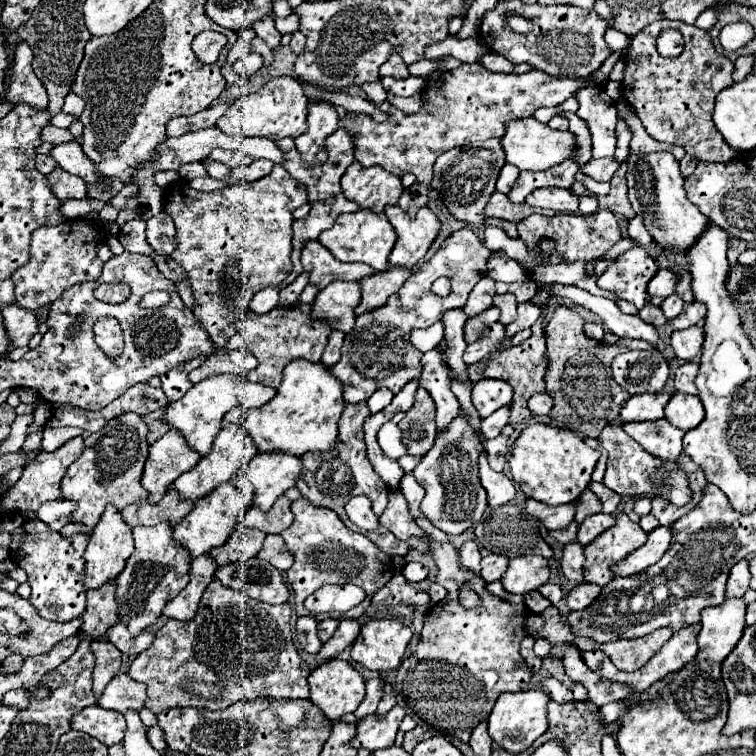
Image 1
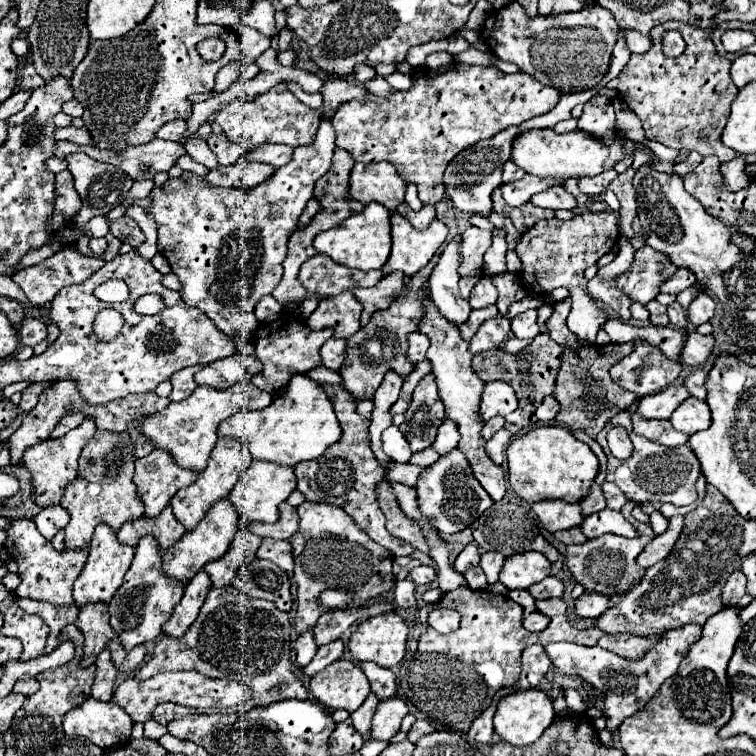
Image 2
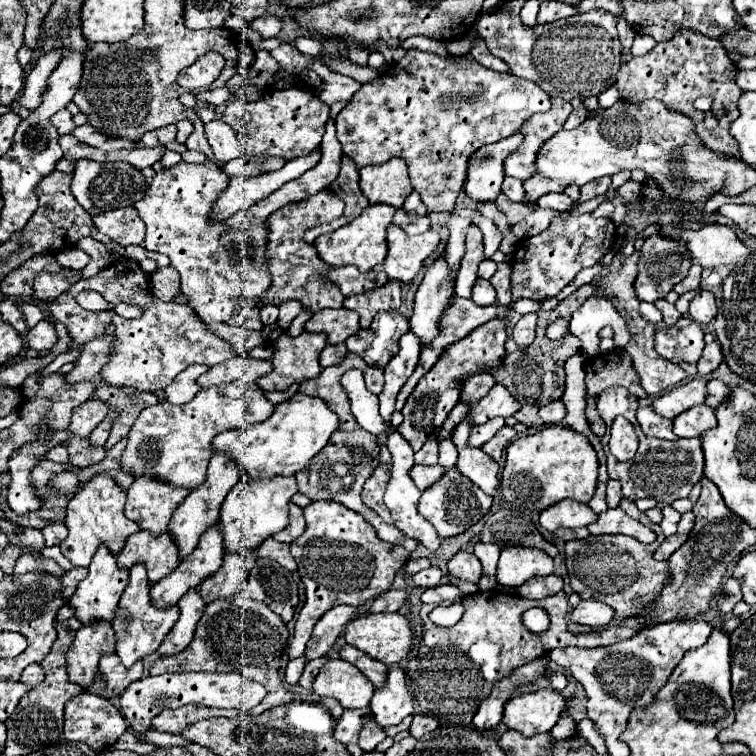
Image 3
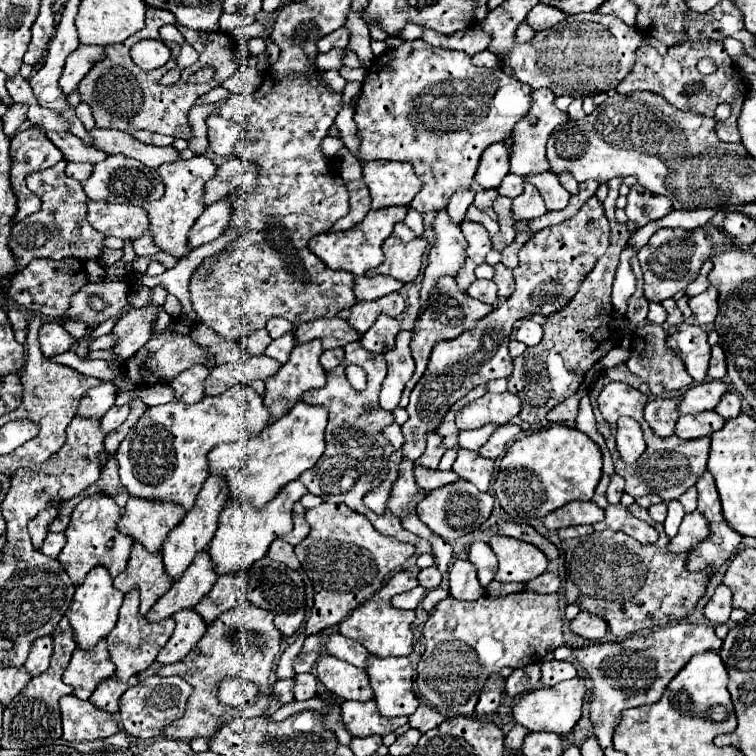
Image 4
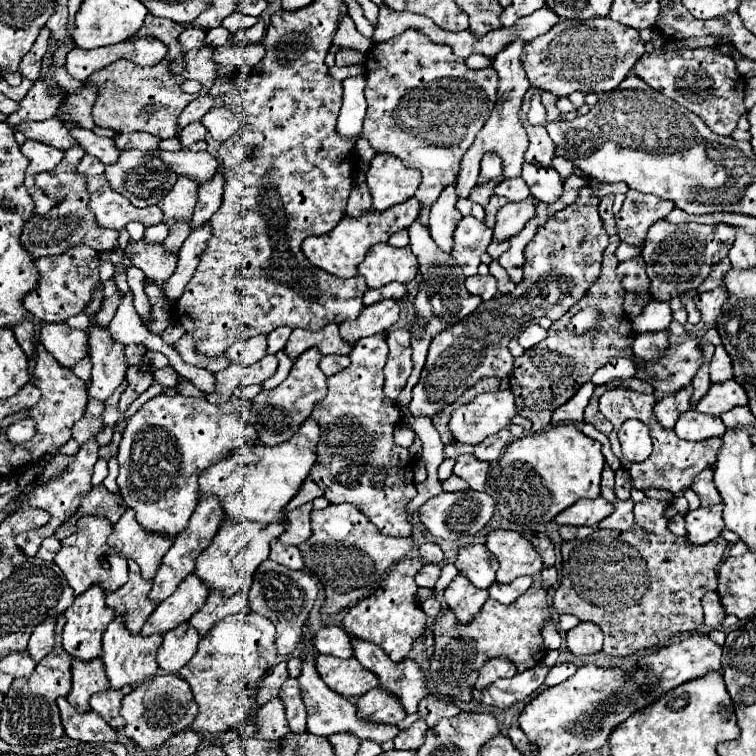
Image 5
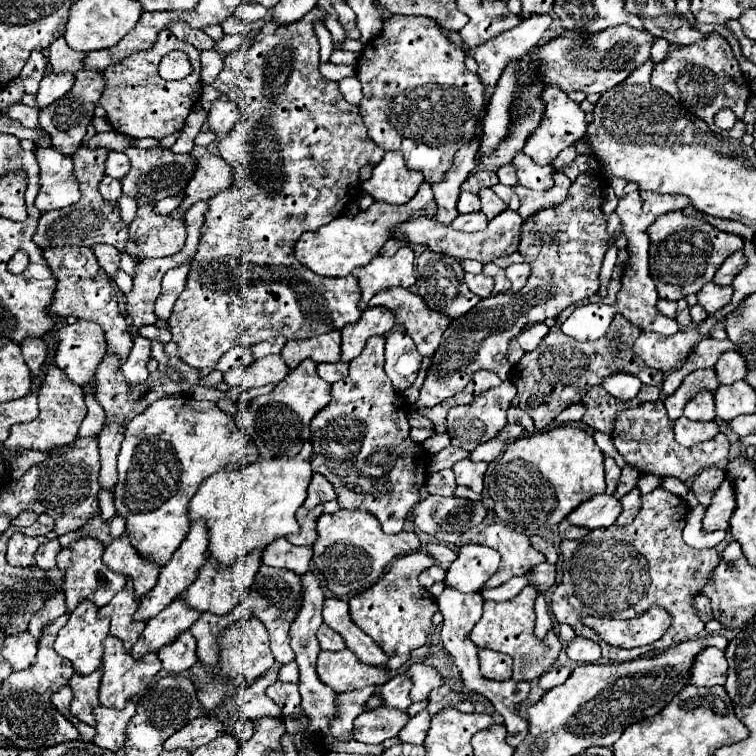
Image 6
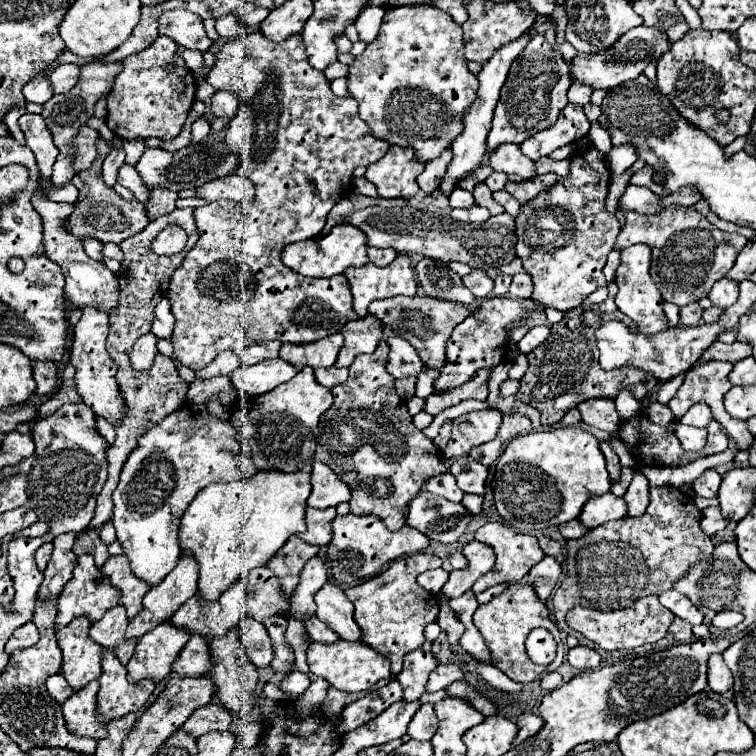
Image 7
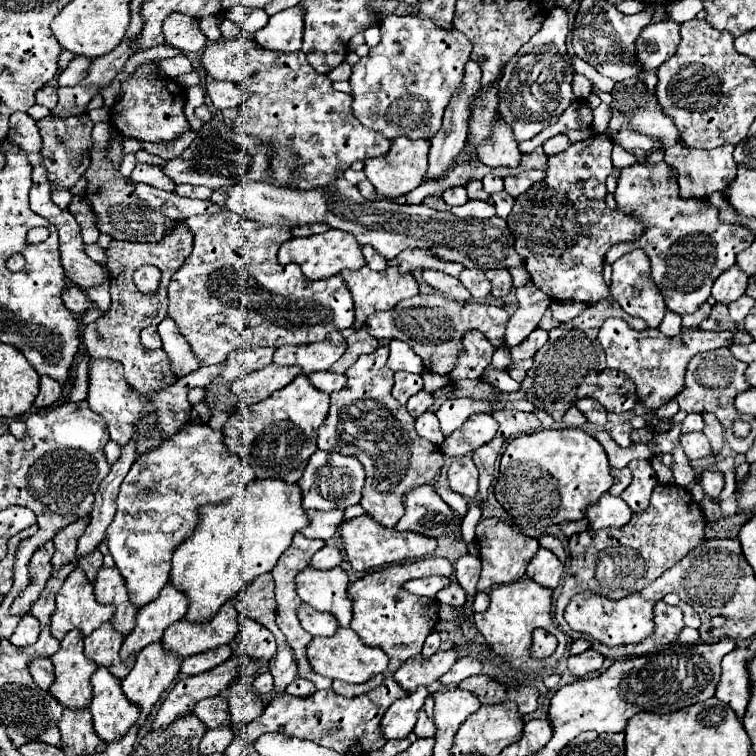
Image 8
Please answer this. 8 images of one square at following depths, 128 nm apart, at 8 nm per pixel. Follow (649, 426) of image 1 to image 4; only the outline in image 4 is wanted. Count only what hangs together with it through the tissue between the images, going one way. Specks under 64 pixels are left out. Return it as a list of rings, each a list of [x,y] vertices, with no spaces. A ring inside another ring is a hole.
[[[678,396],[668,398],[668,400],[652,400],[646,404],[644,408],[644,420],[648,422],[648,426],[654,430],[656,436],[660,438],[668,438],[674,434],[674,424],[678,420],[680,414],[676,414],[676,404],[678,404]]]

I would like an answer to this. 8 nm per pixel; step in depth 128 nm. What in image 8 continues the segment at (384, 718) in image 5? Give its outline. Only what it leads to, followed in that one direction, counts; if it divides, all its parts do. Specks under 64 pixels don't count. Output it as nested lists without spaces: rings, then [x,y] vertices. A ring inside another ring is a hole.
[[[436,652],[430,658],[414,656],[412,660],[406,660],[402,668],[394,674],[394,680],[406,690],[414,692],[418,686],[430,686],[436,682],[442,674],[450,670],[450,666],[458,660],[458,652]]]

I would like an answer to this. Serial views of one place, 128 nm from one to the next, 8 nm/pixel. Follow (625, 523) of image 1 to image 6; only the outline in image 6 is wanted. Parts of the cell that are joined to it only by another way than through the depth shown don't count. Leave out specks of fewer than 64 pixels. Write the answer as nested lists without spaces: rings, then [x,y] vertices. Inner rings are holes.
[[[656,488],[654,492],[642,496],[642,508],[632,524],[628,524],[628,526],[612,524],[608,528],[596,528],[580,540],[562,540],[560,542],[560,550],[564,556],[562,582],[556,586],[556,590],[552,594],[550,610],[560,624],[566,622],[576,630],[576,634],[590,638],[590,640],[598,640],[602,646],[602,658],[614,660],[614,646],[604,644],[604,640],[600,640],[592,632],[592,628],[584,626],[582,624],[584,616],[608,616],[608,618],[628,620],[628,618],[640,616],[642,612],[646,612],[652,606],[660,606],[670,612],[672,624],[666,630],[666,634],[652,644],[654,650],[666,650],[684,640],[692,640],[704,630],[704,622],[698,618],[692,598],[696,598],[702,592],[704,584],[708,584],[708,578],[712,576],[712,570],[716,568],[720,558],[718,558],[716,548],[698,550],[698,548],[690,548],[682,540],[682,528],[686,524],[686,518],[684,518],[686,508],[688,506],[682,498],[678,498],[662,488]]]

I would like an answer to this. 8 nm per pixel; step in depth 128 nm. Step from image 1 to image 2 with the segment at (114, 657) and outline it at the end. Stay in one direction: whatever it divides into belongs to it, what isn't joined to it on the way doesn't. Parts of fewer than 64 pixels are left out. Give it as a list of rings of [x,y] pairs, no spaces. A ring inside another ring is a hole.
[[[106,648],[100,652],[100,656],[96,658],[96,680],[92,686],[92,698],[108,702],[112,698],[112,690],[114,690],[114,680],[116,680],[116,666],[112,664],[110,654],[106,652]]]

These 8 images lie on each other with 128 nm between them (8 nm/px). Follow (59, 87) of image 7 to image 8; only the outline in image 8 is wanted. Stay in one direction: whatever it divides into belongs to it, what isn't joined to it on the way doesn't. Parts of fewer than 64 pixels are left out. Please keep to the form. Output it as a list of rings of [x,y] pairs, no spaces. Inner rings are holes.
[[[84,56],[74,58],[68,64],[68,68],[58,74],[58,86],[76,86],[76,84],[80,84],[88,74],[88,66],[90,66],[90,58],[84,58]]]

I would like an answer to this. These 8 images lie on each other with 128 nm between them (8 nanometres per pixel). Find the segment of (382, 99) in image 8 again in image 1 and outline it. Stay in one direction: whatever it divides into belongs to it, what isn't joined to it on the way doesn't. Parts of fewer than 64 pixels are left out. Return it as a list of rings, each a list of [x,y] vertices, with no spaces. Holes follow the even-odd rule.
[[[480,62],[462,64],[444,76],[442,90],[428,90],[428,102],[420,112],[408,116],[390,108],[388,124],[376,124],[370,116],[352,112],[350,118],[340,120],[340,126],[356,138],[354,158],[362,166],[382,166],[396,176],[412,172],[428,186],[432,180],[434,160],[440,154],[456,146],[468,146],[474,140],[502,138],[508,120],[528,118],[542,106],[558,106],[584,86],[598,86],[598,82],[594,76],[584,80],[578,76],[552,78],[540,70],[530,70],[526,74],[500,74],[486,70]]]

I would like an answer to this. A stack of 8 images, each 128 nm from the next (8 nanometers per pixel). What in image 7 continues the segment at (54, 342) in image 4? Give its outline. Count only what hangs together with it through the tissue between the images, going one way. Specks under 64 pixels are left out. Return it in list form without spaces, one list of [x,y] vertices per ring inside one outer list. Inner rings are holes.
[[[84,308],[82,318],[74,326],[70,364],[76,366],[74,382],[76,390],[82,396],[82,402],[94,410],[94,414],[104,416],[110,424],[116,424],[120,416],[124,416],[124,400],[120,398],[120,390],[116,386],[116,364],[110,360],[106,352],[106,336],[108,336],[108,314],[98,312],[96,308]]]

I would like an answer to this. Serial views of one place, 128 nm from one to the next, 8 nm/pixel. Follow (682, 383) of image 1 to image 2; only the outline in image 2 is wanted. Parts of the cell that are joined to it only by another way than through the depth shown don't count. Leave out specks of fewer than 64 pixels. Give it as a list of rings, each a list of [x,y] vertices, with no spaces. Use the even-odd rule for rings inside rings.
[[[704,368],[692,370],[692,372],[690,372],[690,374],[684,378],[684,386],[688,388],[690,396],[694,396],[694,398],[700,398],[700,400],[704,400],[704,398],[706,398],[704,380],[706,380],[706,370],[704,370]]]

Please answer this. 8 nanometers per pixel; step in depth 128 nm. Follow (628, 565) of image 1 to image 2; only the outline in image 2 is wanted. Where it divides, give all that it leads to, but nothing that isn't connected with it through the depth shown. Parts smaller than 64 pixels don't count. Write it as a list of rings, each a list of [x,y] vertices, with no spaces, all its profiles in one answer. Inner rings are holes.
[[[674,516],[674,518],[670,518],[668,530],[666,530],[664,534],[658,534],[658,536],[642,550],[642,554],[638,556],[636,564],[638,564],[640,568],[650,568],[652,564],[664,560],[664,558],[668,556],[668,552],[672,550],[674,542],[676,542],[676,538],[678,538],[678,534],[680,534],[680,530],[682,530],[682,526],[684,526],[684,516]]]

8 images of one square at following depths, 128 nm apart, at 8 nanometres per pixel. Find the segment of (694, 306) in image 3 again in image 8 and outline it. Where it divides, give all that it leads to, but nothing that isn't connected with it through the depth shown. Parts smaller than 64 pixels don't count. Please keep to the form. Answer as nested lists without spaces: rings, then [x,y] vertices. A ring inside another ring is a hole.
[[[732,266],[728,272],[716,278],[716,284],[712,286],[712,296],[720,304],[730,304],[746,292],[746,286],[748,286],[748,276],[742,270],[738,270],[738,266]]]

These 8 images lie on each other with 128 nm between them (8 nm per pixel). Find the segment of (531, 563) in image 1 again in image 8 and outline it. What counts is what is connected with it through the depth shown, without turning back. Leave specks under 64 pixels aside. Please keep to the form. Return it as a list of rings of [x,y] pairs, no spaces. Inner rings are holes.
[[[488,518],[478,522],[476,526],[476,540],[480,546],[480,560],[482,560],[482,572],[480,572],[480,580],[478,580],[478,590],[486,592],[492,586],[498,584],[508,584],[514,580],[520,580],[526,574],[526,566],[532,560],[532,556],[536,556],[540,544],[536,538],[524,536],[522,532],[514,530],[512,526],[504,524],[498,518]]]

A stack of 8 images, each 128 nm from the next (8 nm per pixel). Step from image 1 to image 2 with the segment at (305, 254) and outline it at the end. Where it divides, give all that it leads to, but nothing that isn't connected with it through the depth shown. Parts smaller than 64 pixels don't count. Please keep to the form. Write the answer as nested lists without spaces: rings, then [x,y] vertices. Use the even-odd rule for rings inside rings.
[[[314,254],[300,266],[298,280],[314,296],[336,296],[342,290],[354,290],[358,286],[376,286],[382,278],[382,270],[360,272],[342,264],[336,264],[330,256]]]

